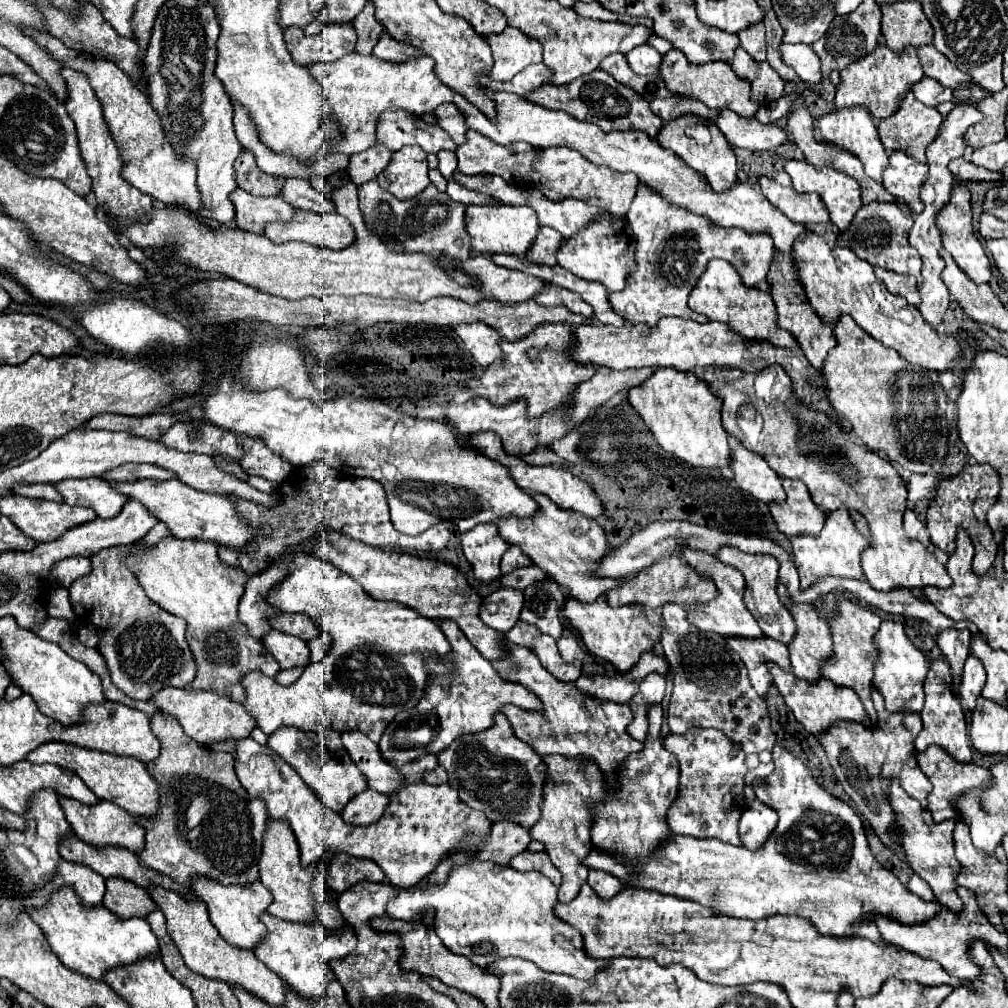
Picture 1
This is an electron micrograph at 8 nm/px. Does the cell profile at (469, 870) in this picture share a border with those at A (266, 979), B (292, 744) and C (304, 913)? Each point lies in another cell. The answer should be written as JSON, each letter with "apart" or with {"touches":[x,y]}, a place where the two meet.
{"A":"apart","B":"apart","C":"apart"}

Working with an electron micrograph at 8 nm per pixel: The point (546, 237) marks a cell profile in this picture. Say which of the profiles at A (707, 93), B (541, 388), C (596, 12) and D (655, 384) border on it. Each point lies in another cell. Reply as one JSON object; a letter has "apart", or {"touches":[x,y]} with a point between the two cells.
{"A":"apart","B":"apart","C":"apart","D":"apart"}

